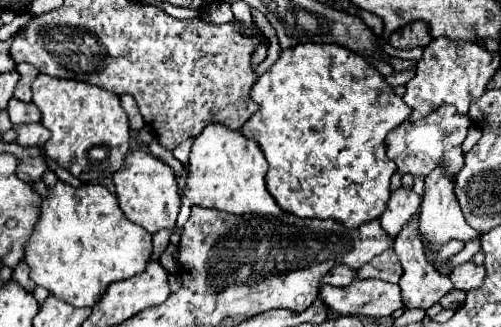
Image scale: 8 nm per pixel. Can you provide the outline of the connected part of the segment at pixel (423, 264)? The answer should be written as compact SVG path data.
M413 218L405 230L401 230L401 234L395 238L395 244L393 244L393 250L403 266L403 276L399 280L399 288L401 288L401 296L403 296L403 304L407 310L415 310L415 308L421 308L421 310L427 310L431 308L433 304L437 304L445 294L449 294L453 290L453 284L447 276L441 276L423 256L423 246L421 246L421 240L419 240L419 230L417 230L417 218Z

